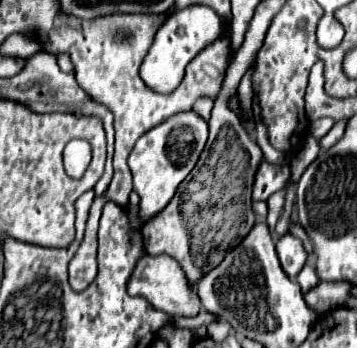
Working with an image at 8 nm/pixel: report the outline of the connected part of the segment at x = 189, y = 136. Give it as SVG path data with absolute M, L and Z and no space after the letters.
M189 110L189 112L181 112L167 118L165 122L151 128L137 140L133 152L129 154L129 168L133 174L135 192L141 198L139 214L143 222L153 218L157 212L161 212L167 206L177 186L195 168L199 154L205 148L207 132L209 132L207 122L195 110Z

